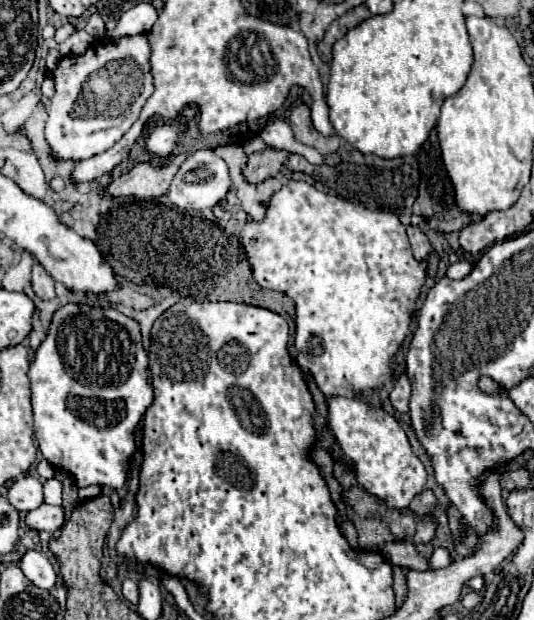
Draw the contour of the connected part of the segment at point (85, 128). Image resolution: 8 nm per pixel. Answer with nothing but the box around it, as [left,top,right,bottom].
[46,34,154,160]

